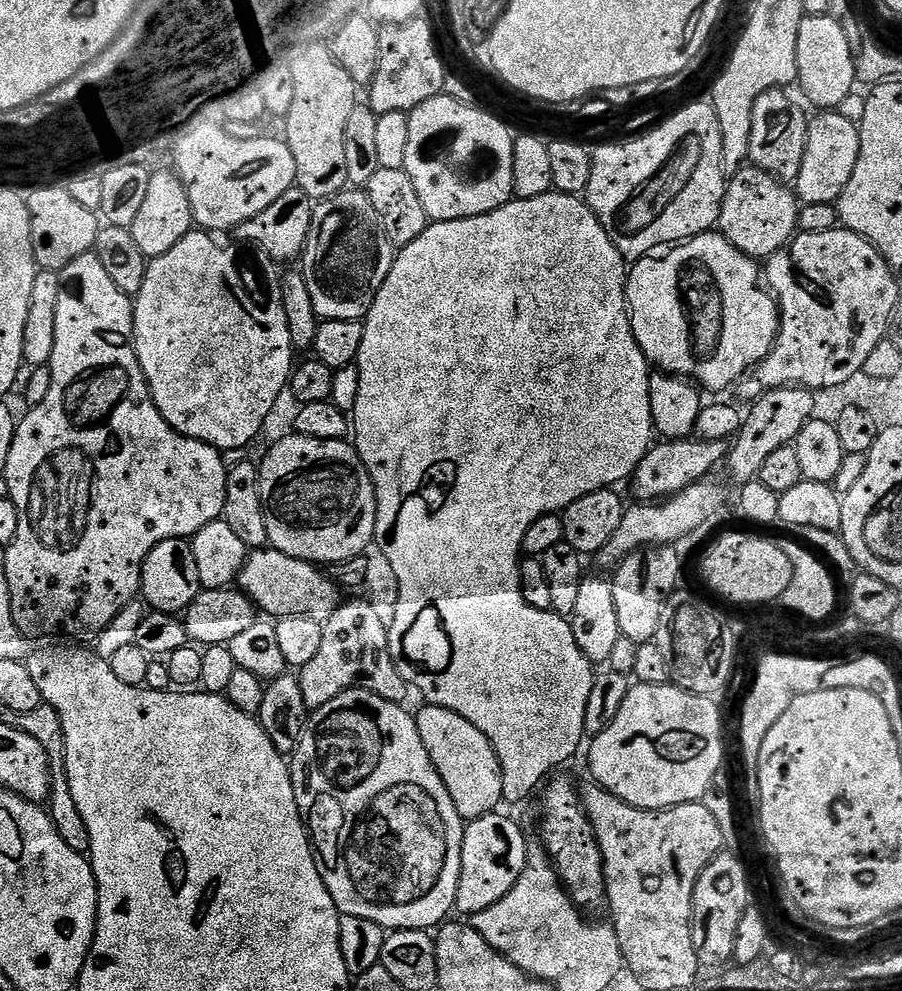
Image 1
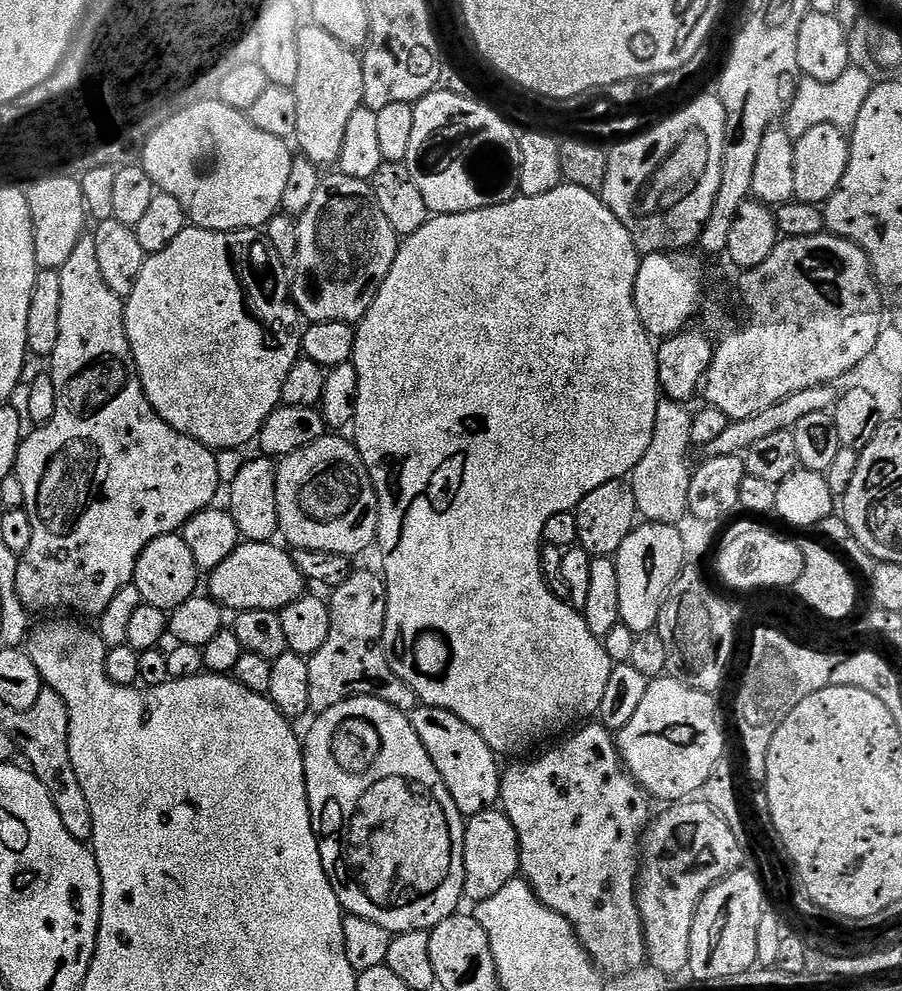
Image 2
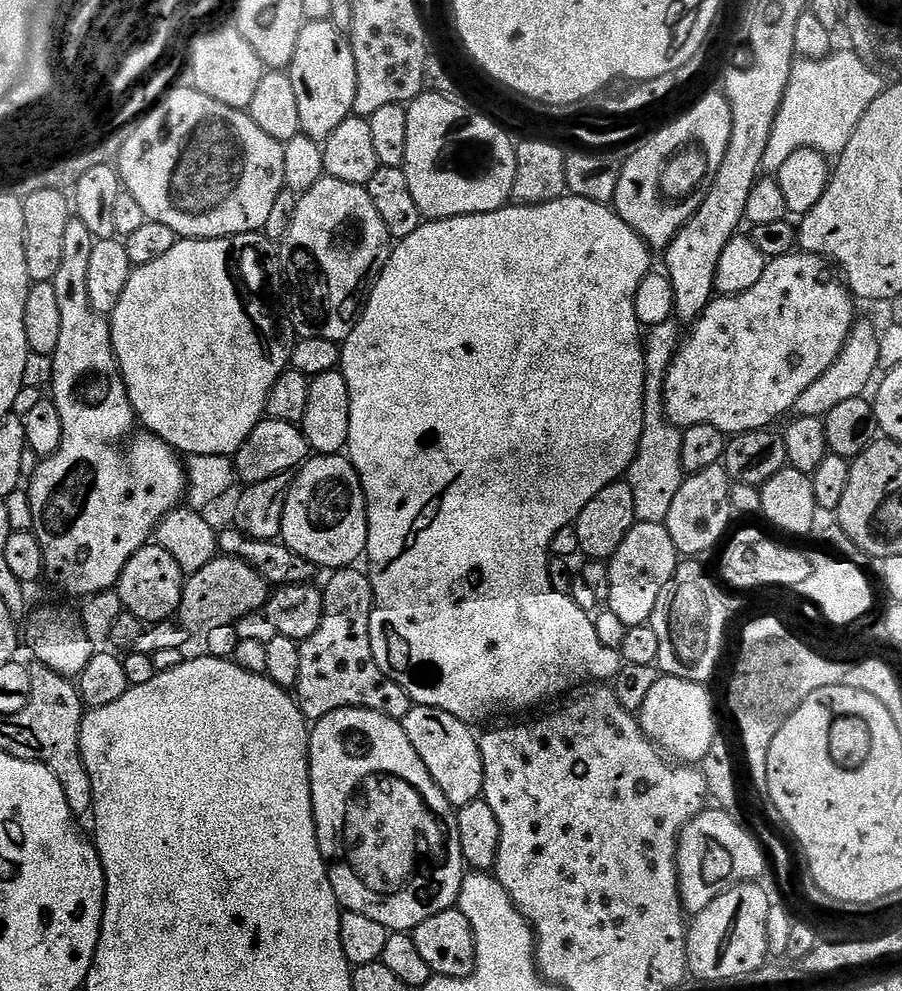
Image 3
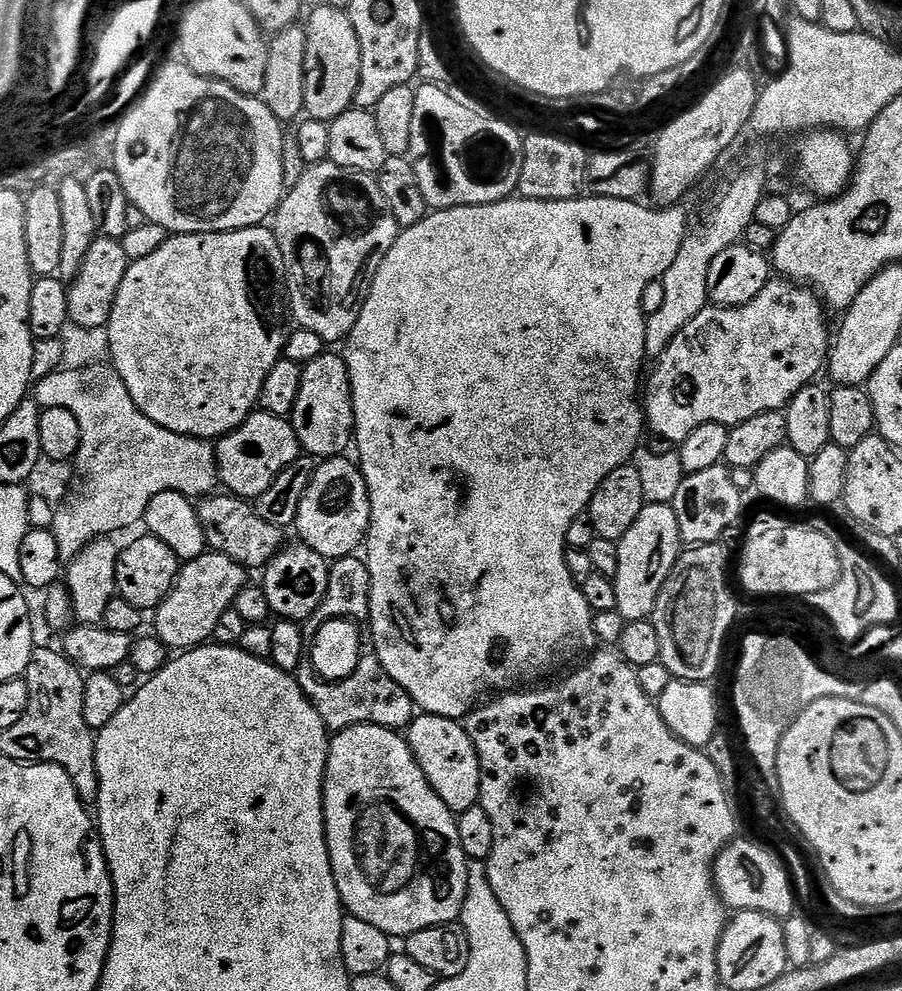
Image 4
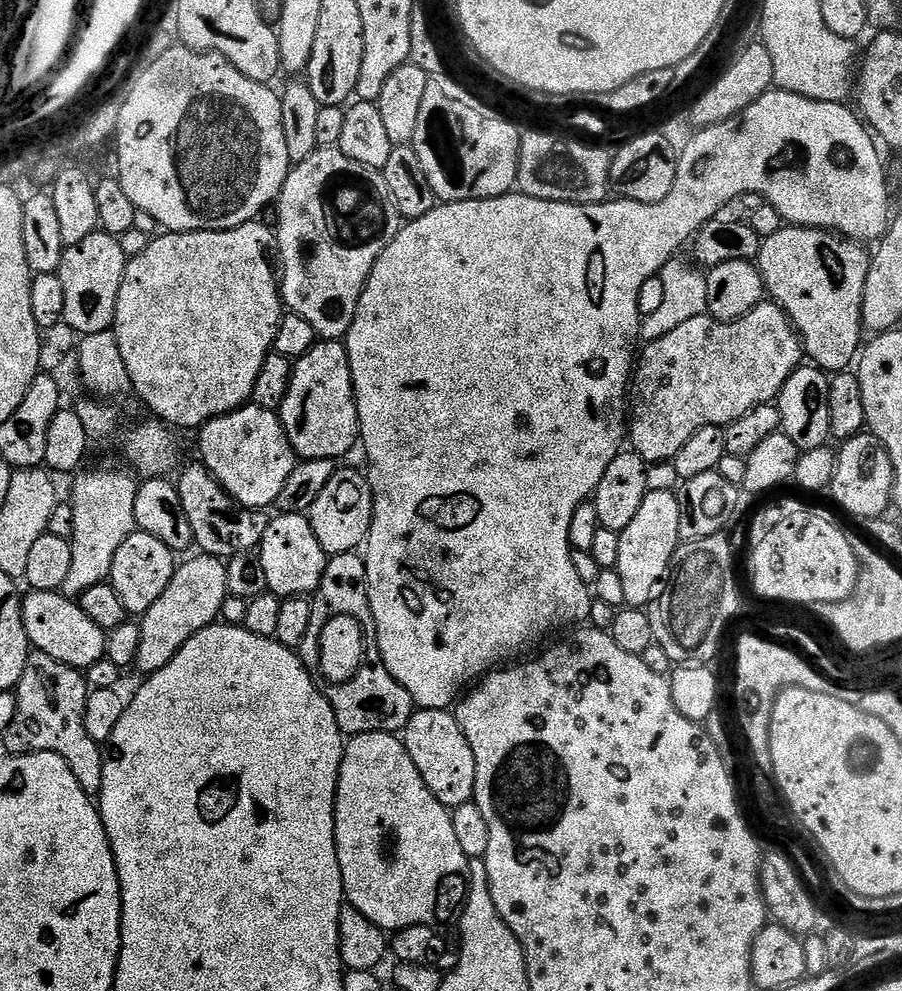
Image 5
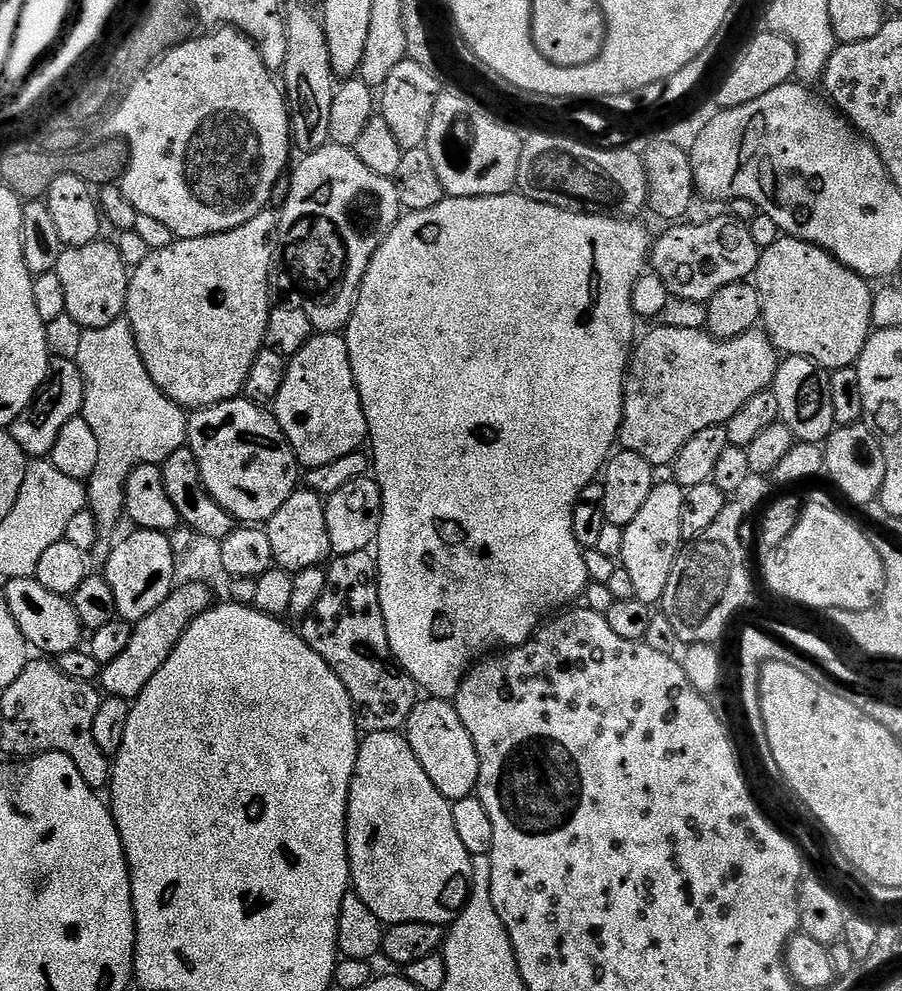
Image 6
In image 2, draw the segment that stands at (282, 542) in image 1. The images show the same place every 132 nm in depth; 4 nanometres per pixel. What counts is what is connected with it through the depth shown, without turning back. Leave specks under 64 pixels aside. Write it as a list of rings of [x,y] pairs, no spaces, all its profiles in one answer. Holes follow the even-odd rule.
[[[326,434],[322,437],[322,439],[314,441],[314,443],[311,444],[310,446],[306,446],[302,450],[298,450],[294,454],[290,454],[289,456],[283,457],[283,459],[281,459],[279,463],[277,463],[277,466],[276,466],[276,506],[278,508],[278,522],[280,523],[278,532],[281,537],[284,535],[285,538],[288,539],[290,543],[292,543],[291,547],[293,549],[304,549],[306,551],[329,552],[330,554],[334,554],[334,555],[342,555],[344,557],[356,558],[356,555],[358,555],[359,552],[364,552],[367,550],[368,547],[370,546],[373,547],[373,545],[376,544],[376,491],[372,488],[372,481],[369,480],[368,478],[368,471],[364,469],[364,464],[360,460],[360,455],[356,453],[355,443],[353,443],[353,441],[348,438],[345,438],[345,440],[343,440],[343,438],[340,436],[343,436],[343,435]]]

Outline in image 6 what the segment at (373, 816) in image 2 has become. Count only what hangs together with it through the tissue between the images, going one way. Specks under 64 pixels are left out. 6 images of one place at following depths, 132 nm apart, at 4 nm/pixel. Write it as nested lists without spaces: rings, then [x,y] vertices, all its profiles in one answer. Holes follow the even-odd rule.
[[[369,732],[360,741],[358,762],[348,795],[348,865],[352,871],[351,887],[356,895],[362,898],[362,902],[366,902],[370,910],[374,910],[376,917],[385,926],[406,922],[426,922],[448,926],[455,921],[468,902],[468,894],[472,887],[472,855],[458,839],[458,830],[454,827],[452,804],[436,789],[434,782],[430,782],[430,774],[422,770],[422,762],[418,762],[407,735],[400,732]]]

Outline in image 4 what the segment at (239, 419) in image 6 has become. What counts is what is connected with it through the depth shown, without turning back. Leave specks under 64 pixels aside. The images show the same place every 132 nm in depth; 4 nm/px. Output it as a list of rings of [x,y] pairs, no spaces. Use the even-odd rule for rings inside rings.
[[[255,411],[245,418],[240,427],[225,433],[215,441],[219,483],[225,484],[231,495],[249,502],[255,501],[286,466],[293,464],[302,454],[291,419],[269,412]]]

